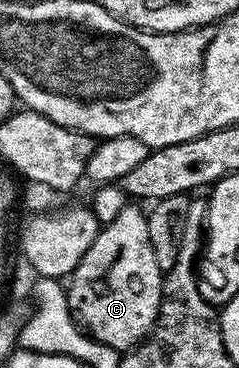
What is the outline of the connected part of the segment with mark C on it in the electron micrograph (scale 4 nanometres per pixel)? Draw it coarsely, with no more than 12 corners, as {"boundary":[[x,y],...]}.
{"boundary":[[145,209],[103,225],[66,284],[77,324],[135,348],[160,313]]}

